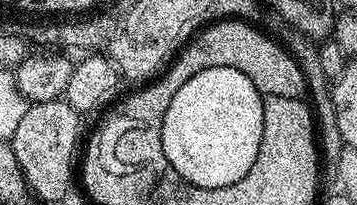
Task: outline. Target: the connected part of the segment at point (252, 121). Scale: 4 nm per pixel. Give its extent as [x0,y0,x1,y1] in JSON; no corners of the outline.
[160,67,265,189]

